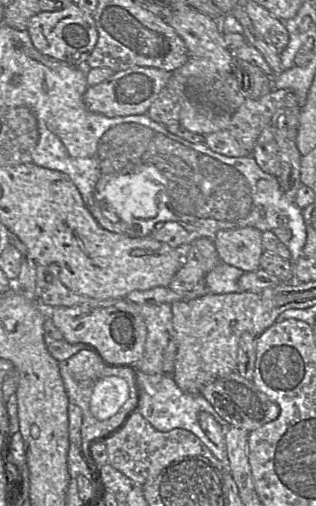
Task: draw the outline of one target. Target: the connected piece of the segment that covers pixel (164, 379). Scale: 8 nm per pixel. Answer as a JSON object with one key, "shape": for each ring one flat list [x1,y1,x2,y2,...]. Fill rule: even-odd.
{"shape":[[172,375,152,376,150,378,140,378,141,383,146,388,138,411,140,415,148,421,151,426,159,432,168,432,174,429,184,429,190,431,196,435,202,443,208,447,209,450,223,463,228,462,228,456,226,452,225,442,224,447,217,447,205,434,200,422,199,414,201,412,207,412,211,414,217,421,223,425,229,425,219,419,216,412,210,403,201,394,187,394,181,391,181,389,175,383]]}

